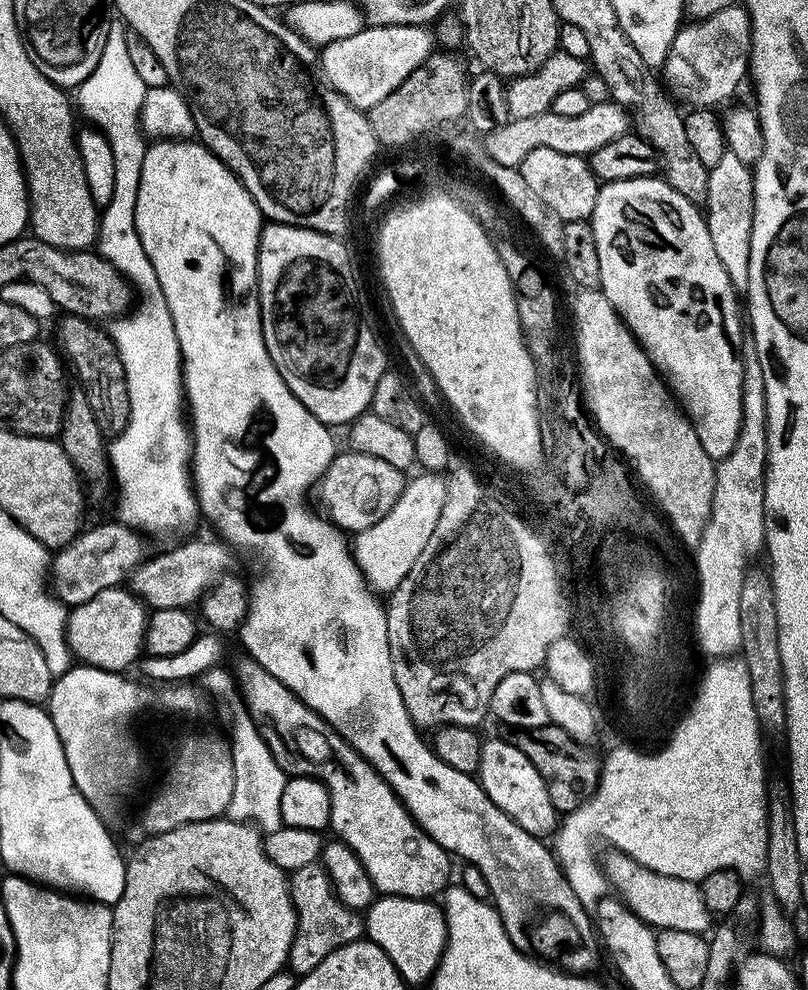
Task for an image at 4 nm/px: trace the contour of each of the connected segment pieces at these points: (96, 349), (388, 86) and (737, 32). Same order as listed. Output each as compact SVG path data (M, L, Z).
M65 315L63 319L56 336L64 343L63 355L68 364L72 363L72 368L80 379L79 387L90 402L94 422L98 422L98 430L105 438L119 438L130 424L130 394L126 370L116 352L116 343L105 329L104 332L100 329L103 327L99 323L83 320L80 316Z
M377 24L365 26L360 33L332 41L319 53L320 69L328 85L342 94L354 107L367 110L378 106L434 51L432 36L419 24Z
M733 6L727 8L726 10L718 10L718 14L710 14L710 18L706 18L705 20L698 20L695 22L688 22L681 27L680 31L677 32L676 37L674 38L674 42L670 46L670 50L666 54L666 58L662 62L662 68L664 68L664 76L663 79L666 81L668 79L668 84L673 88L674 91L677 92L678 95L681 96L684 100L689 100L689 105L699 106L702 108L712 108L713 106L717 106L716 104L720 104L723 100L728 100L732 95L735 94L736 91L740 88L740 83L743 80L746 80L746 77L750 72L750 53L752 50L752 23L750 22L750 18L748 17L748 12L744 9L743 6Z

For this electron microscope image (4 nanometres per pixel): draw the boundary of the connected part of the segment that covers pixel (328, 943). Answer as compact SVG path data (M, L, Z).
M323 863L291 869L288 888L292 892L292 905L296 907L296 933L287 963L293 973L314 970L322 958L365 935L366 924L361 913L341 902Z

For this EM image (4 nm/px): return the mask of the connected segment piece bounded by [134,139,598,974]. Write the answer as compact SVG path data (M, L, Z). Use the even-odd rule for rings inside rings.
M169 139L157 140L147 145L142 162L142 178L138 182L138 202L134 206L134 226L138 230L142 250L146 250L146 258L150 258L152 263L150 271L158 274L158 286L162 286L162 294L166 298L170 318L174 318L174 330L178 334L178 346L180 347L184 369L186 408L190 413L190 435L192 437L190 475L199 511L221 532L219 535L233 549L241 548L244 552L253 552L258 559L262 560L267 570L253 584L250 584L248 614L244 618L238 636L244 639L245 646L252 651L249 652L251 659L257 660L267 672L274 674L274 678L278 678L278 682L285 684L303 704L314 709L360 757L366 762L370 762L374 766L374 770L378 770L380 777L396 792L401 802L408 807L408 812L420 823L423 832L430 834L430 838L434 838L434 842L438 842L438 846L442 846L453 857L459 858L461 856L461 861L478 866L478 870L482 870L482 874L486 877L486 882L490 886L491 903L500 913L502 926L506 930L510 942L514 942L518 951L531 954L536 958L543 958L548 962L555 962L565 972L591 973L593 971L591 968L596 964L596 948L598 952L598 936L594 931L594 920L589 909L585 908L578 898L578 894L574 894L570 882L565 878L564 871L560 868L560 863L556 860L553 849L549 845L547 848L544 845L547 843L544 843L541 837L522 830L522 826L518 826L518 822L514 822L514 818L510 818L501 808L494 806L494 802L490 802L486 790L481 786L475 775L446 766L446 762L442 762L442 758L436 756L431 743L420 737L423 736L421 731L410 718L410 714L402 702L402 694L398 694L398 682L394 682L394 670L390 662L390 646L388 645L387 611L382 607L381 601L379 604L375 600L377 597L374 595L373 589L364 579L364 573L360 571L360 567L356 565L356 558L350 551L349 541L348 544L344 541L345 533L335 526L332 520L320 514L315 516L310 509L303 508L300 505L304 500L304 495L311 488L313 491L319 485L320 480L323 479L324 471L330 466L330 462L337 454L338 445L332 441L333 429L318 418L314 418L314 414L310 414L310 410L306 410L306 406L302 406L302 402L298 402L298 398L294 398L294 394L286 386L282 374L274 366L274 362L266 350L266 342L262 334L262 322L260 321L260 291L258 290L258 254L260 253L260 230L262 227L262 217L258 206L254 202L254 198L250 198L250 194L244 188L244 183L232 173L232 169L227 168L212 151L204 147L203 143L192 143L194 142L189 142L187 139ZM252 504L257 504L258 507L272 512L272 516L268 512L251 512Z

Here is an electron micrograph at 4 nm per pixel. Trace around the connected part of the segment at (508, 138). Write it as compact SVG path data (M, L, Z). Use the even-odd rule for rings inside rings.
M614 103L589 104L583 114L574 118L566 118L563 114L554 114L551 110L542 114L534 114L534 118L509 119L501 128L487 133L483 137L483 151L499 162L501 166L519 168L521 162L530 154L530 150L545 148L558 150L558 154L574 154L591 157L598 146L606 146L606 142L614 142L630 132L630 116L621 105Z

